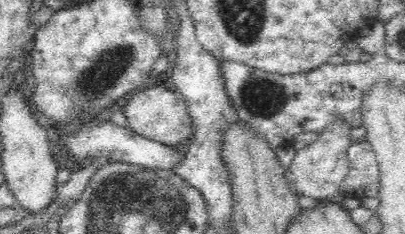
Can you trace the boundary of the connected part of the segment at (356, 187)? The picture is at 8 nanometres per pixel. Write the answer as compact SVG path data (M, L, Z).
M365 139L353 142L347 149L349 172L343 179L339 192L344 197L377 197L379 189L379 165L371 144Z

